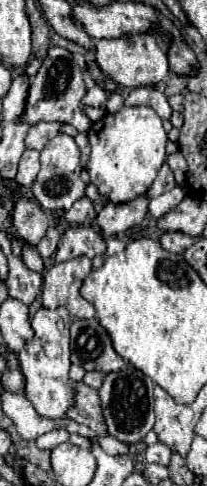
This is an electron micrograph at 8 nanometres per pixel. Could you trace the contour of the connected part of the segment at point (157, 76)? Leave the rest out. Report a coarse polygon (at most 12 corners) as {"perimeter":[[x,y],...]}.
{"perimeter":[[149,33],[97,43],[97,63],[131,89],[169,75]]}

